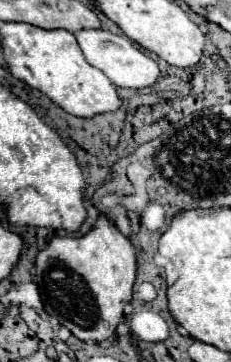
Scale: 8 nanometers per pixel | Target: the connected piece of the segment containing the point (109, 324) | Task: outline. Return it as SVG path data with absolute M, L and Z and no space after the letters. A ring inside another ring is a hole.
M99 217L95 227L81 239L75 237L53 237L53 241L37 255L35 281L39 285L45 311L53 315L63 327L67 327L77 339L101 343L115 337L117 325L123 319L123 309L131 303L131 289L135 283L137 263L131 241L105 217Z

